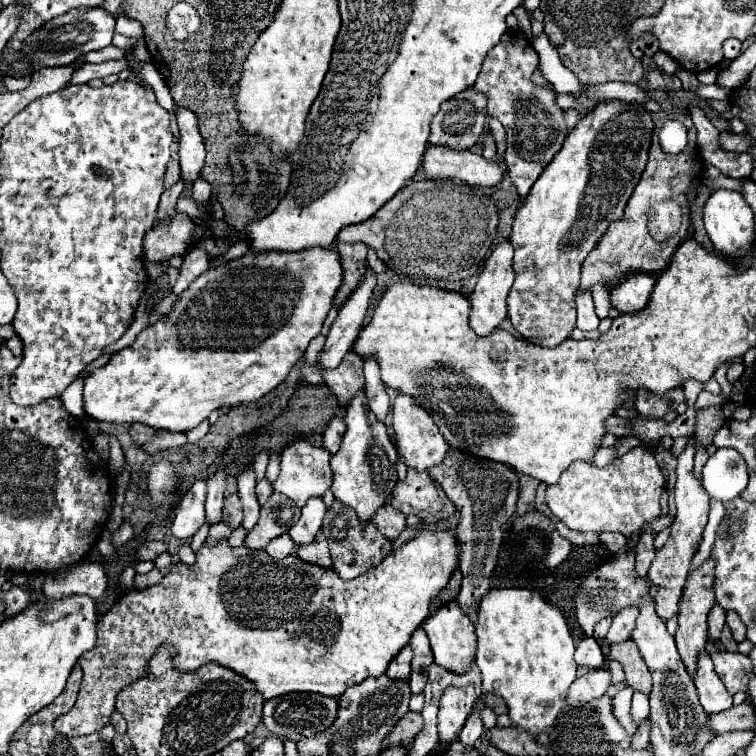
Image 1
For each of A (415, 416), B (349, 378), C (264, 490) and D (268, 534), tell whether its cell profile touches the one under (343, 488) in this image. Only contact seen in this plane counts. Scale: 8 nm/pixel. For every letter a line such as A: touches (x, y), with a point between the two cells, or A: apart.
A: touches (395, 448)
B: touches (352, 399)
C: apart
D: apart

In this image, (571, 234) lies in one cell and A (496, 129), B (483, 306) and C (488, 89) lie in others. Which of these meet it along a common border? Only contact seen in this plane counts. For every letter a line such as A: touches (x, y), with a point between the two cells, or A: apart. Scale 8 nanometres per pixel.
A: apart
B: touches (514, 276)
C: touches (547, 165)

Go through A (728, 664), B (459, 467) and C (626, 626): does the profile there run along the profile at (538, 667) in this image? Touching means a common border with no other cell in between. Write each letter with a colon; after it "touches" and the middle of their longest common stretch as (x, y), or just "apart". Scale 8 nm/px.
A: apart
B: touches (483, 597)
C: apart

